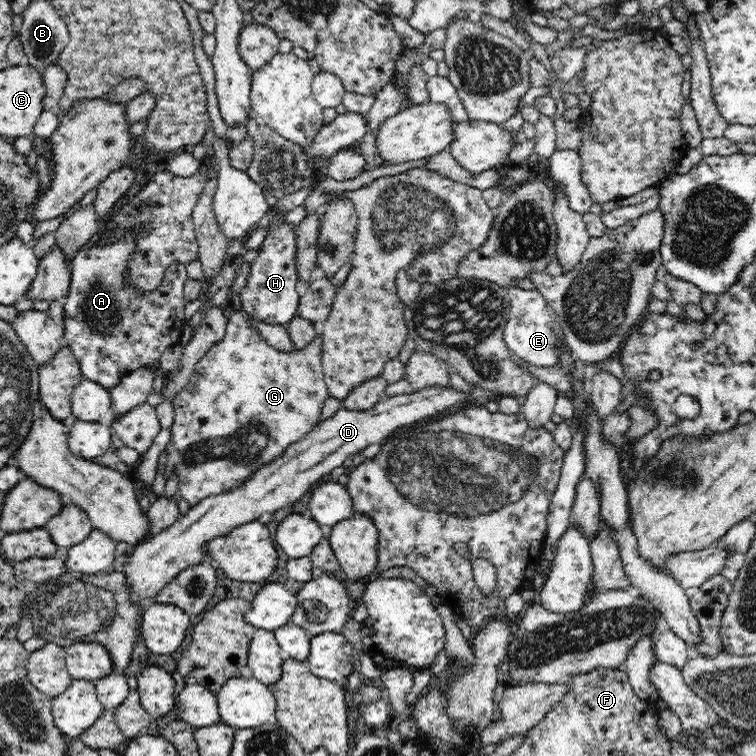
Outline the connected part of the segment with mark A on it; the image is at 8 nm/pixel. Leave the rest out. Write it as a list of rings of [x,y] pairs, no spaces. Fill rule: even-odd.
[[[124,234],[124,237],[108,244],[104,248],[89,247],[80,249],[71,258],[72,284],[64,304],[64,337],[68,346],[78,359],[83,378],[95,380],[110,390],[116,386],[129,372],[152,365],[158,366],[159,358],[169,346],[179,344],[184,325],[188,320],[184,317],[185,299],[184,286],[186,286],[186,267],[184,264],[172,264],[160,284],[158,290],[143,296],[133,288],[125,286],[125,262],[129,252],[133,249],[133,236]]]

